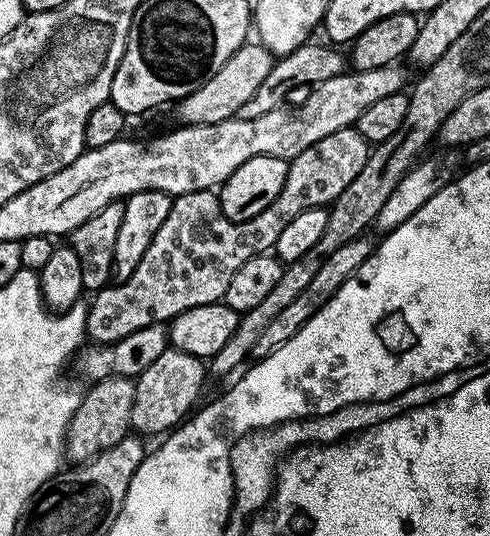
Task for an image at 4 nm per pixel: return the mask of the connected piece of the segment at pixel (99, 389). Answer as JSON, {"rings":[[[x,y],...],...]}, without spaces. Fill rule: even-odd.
{"rings":[[[107,377],[103,381],[92,384],[81,396],[79,409],[69,422],[69,428],[65,434],[66,460],[70,464],[80,465],[89,459],[94,459],[99,453],[119,445],[123,437],[130,434],[131,409],[135,401],[136,382],[127,377]]]}

